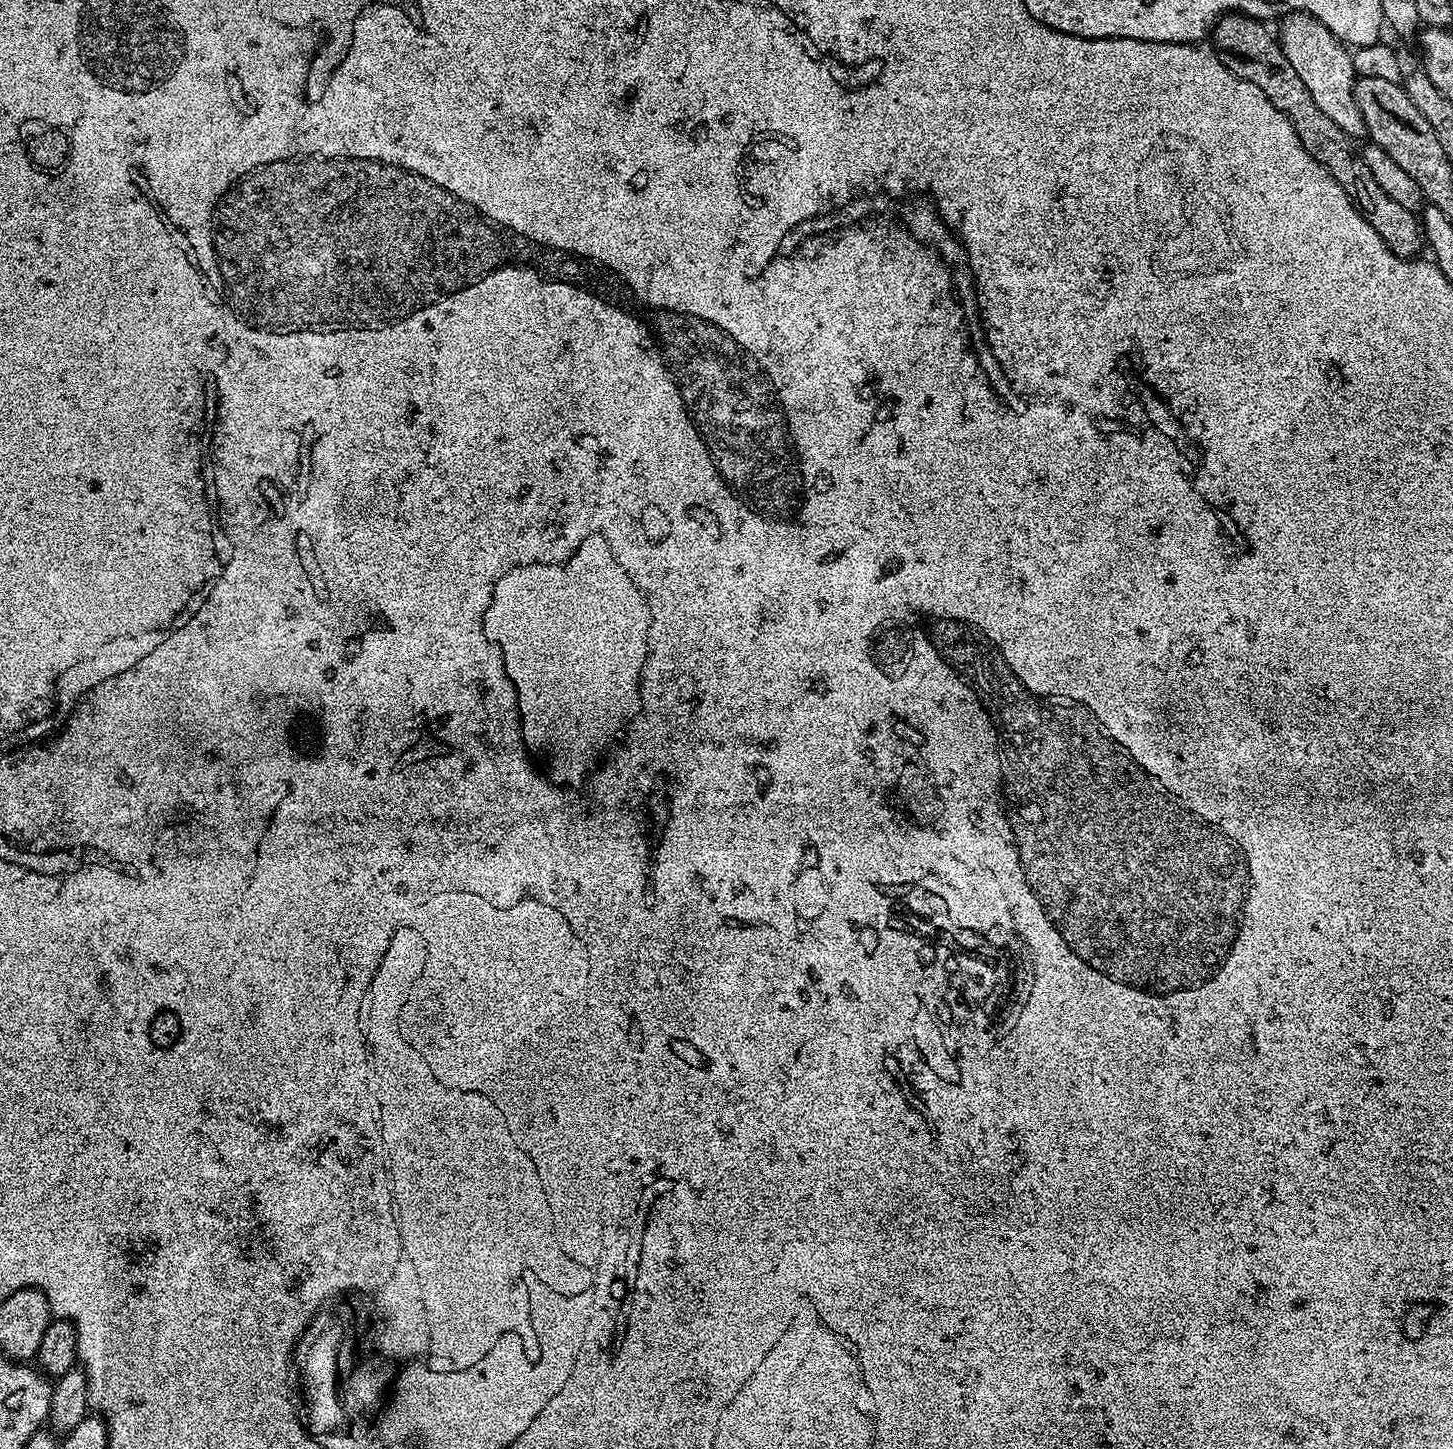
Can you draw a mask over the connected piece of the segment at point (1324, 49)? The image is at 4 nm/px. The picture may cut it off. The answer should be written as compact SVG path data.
M1292 10L1280 24L1278 39L1280 49L1286 54L1290 66L1298 73L1298 78L1306 82L1310 98L1318 102L1318 110L1332 119L1347 136L1359 138L1365 135L1364 119L1356 101L1358 73L1353 53L1337 38L1321 20L1309 12Z

